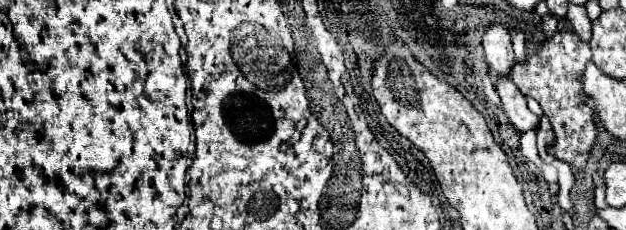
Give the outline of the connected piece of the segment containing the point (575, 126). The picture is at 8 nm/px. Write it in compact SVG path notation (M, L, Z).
M561 29L543 41L527 41L525 45L527 57L523 61L515 61L511 67L511 77L515 85L523 91L523 95L533 97L547 119L551 121L551 129L555 133L555 141L547 147L547 153L569 163L577 171L585 169L591 149L597 141L597 125L595 111L587 103L587 95L583 95L583 71L591 61L589 43L581 41L575 31Z

